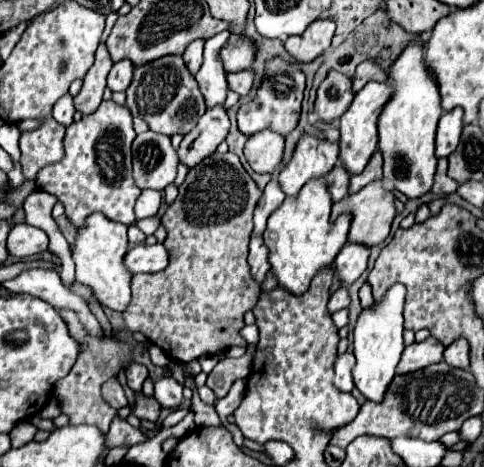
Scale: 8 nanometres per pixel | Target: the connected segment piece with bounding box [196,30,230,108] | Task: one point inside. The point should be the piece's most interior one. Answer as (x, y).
(211, 77)

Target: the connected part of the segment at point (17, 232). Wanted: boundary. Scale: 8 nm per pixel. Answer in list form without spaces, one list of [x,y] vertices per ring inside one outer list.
[[[30,224],[14,226],[8,234],[6,248],[8,248],[10,256],[28,258],[32,254],[48,250],[48,236],[40,228],[34,228]]]

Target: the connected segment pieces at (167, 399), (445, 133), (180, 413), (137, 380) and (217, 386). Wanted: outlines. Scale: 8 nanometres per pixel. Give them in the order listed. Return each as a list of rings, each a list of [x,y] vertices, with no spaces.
[[[162,378],[156,384],[154,398],[162,404],[162,408],[176,408],[182,402],[182,386],[174,378]]]
[[[454,108],[450,112],[444,112],[440,122],[438,122],[438,132],[436,132],[436,156],[446,158],[456,150],[460,132],[462,132],[462,110]]]
[[[178,408],[171,412],[162,422],[162,427],[172,427],[180,422],[189,413],[190,408]]]
[[[132,364],[128,370],[126,370],[126,384],[130,386],[130,390],[134,390],[136,394],[142,392],[142,384],[144,380],[148,378],[148,370],[142,366],[142,364]]]
[[[248,346],[246,354],[242,358],[226,358],[216,364],[216,368],[208,375],[206,385],[212,388],[216,395],[216,402],[224,398],[238,378],[246,378],[250,374],[250,364],[252,364],[252,352],[254,346]]]

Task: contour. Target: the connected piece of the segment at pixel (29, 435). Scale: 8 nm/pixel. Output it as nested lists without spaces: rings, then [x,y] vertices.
[[[20,422],[20,424],[16,424],[16,426],[10,430],[10,434],[8,434],[8,436],[10,436],[10,442],[12,442],[12,448],[20,448],[20,446],[32,442],[36,430],[38,430],[38,428],[36,428],[34,424],[30,424],[30,422]]]

